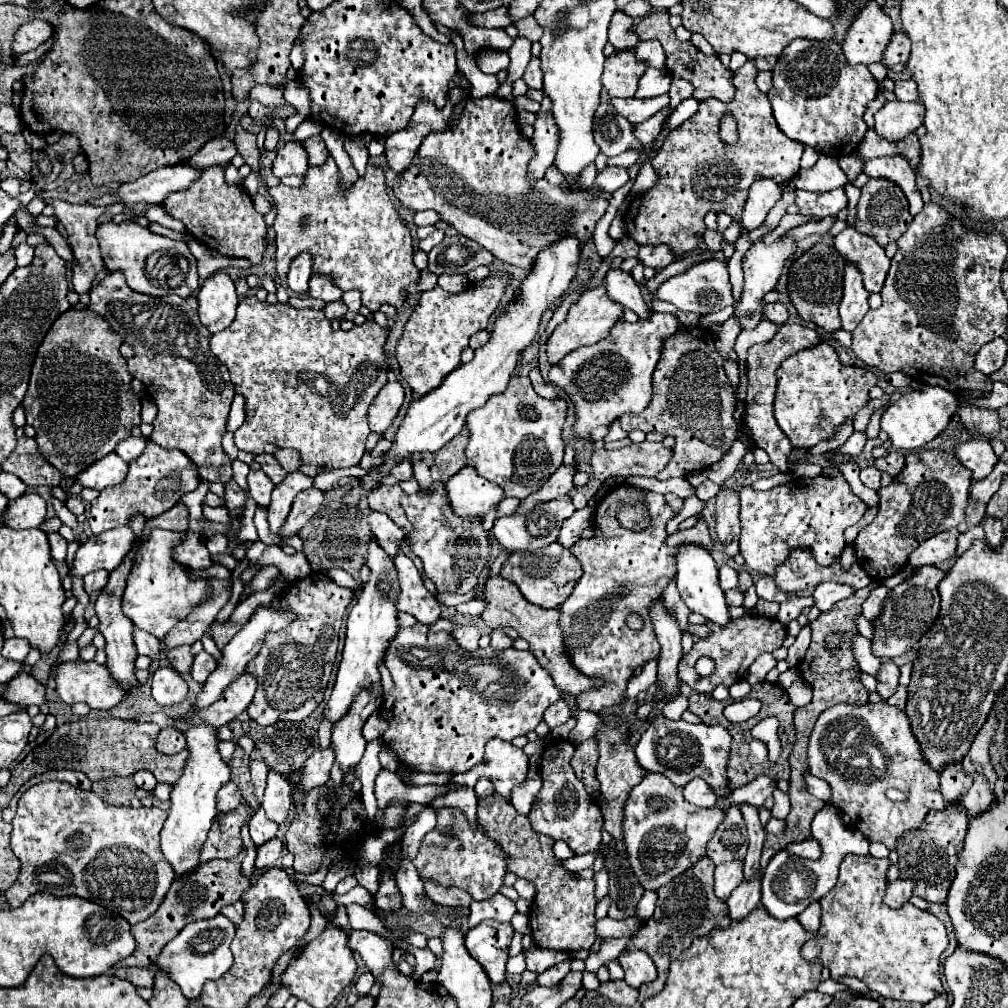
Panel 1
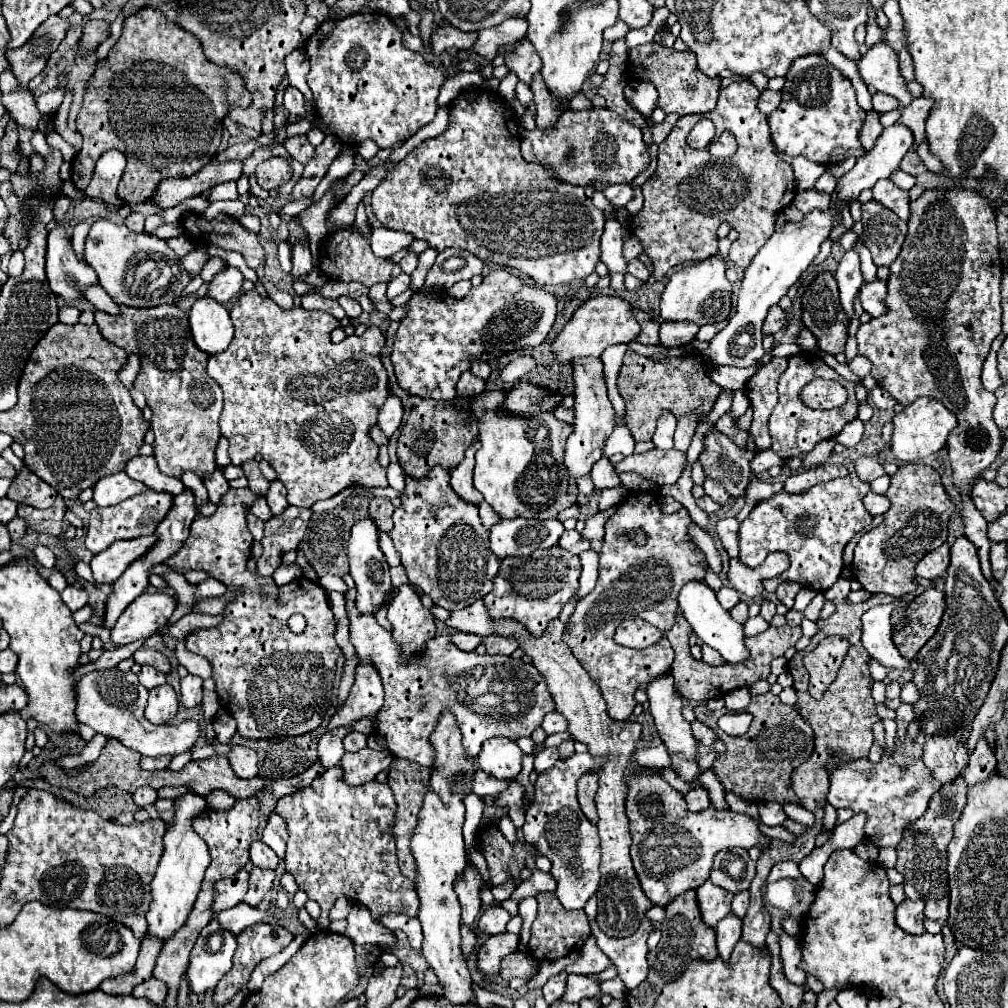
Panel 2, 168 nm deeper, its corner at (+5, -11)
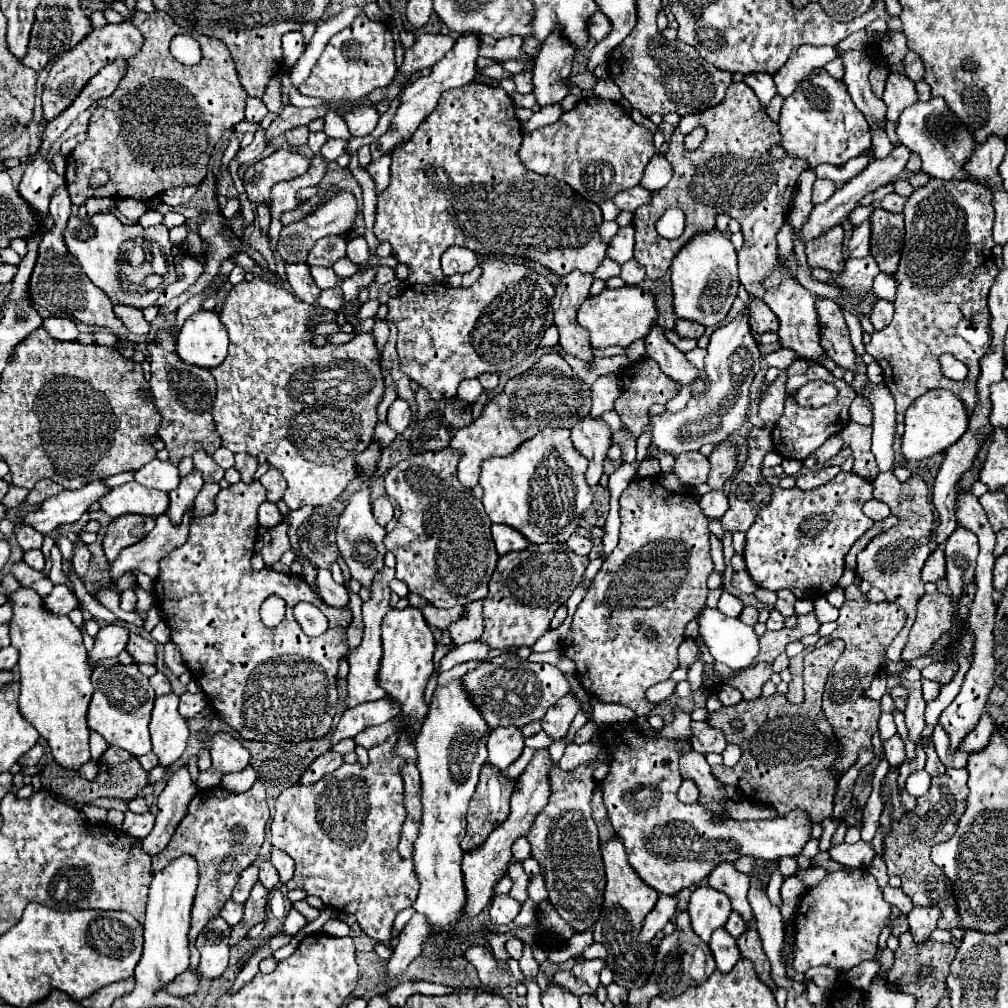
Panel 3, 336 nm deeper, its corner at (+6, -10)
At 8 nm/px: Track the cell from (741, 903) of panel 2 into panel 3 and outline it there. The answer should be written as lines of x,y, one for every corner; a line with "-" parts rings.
732,913
730,915
730,919
728,919
728,923
726,923
726,927
724,927
734,939
738,939
744,931
746,931
746,927
744,927
744,921
736,915
736,913

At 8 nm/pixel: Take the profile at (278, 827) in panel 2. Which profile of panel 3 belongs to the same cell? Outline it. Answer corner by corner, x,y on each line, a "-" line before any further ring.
272,851
272,859
270,861
276,867
276,871
280,875
280,881
288,883
292,879
292,875
294,875
294,863
292,863
292,859
288,855
284,855
282,851

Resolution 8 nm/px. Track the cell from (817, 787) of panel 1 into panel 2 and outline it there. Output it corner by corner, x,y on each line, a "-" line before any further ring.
827,802
824,806
823,829
824,830
833,830
836,827
836,821
837,821
837,812

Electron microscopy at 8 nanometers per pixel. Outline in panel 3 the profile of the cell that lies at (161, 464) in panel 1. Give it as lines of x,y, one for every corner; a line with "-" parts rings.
122,515
120,519
114,519
108,525
108,531
104,535
104,553
108,563
112,563
120,549
126,549
138,541
142,541
150,531
154,529
154,519
140,517
140,515

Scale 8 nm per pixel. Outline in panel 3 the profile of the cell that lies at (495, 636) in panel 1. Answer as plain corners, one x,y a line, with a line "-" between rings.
558,543
532,545
524,551
502,555
484,599
484,633
480,641
492,649
506,649
512,645
532,647
550,629
556,609
564,605
580,585
586,567
588,557
580,557
568,545

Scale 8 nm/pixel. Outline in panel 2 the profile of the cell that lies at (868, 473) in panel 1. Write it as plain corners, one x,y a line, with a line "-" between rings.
869,492
869,496
863,498
863,504
865,504
865,508
869,510
869,514
873,514
873,516
885,514
885,512
889,510
889,500
887,500
887,496
879,496
879,494
875,494
875,492

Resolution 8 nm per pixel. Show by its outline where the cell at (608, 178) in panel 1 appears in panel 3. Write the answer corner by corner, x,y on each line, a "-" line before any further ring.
640,185
632,187
632,189
626,189
626,191
620,191
612,201
616,203
616,207
620,211
636,211
638,207
642,205
648,205
652,199
652,193

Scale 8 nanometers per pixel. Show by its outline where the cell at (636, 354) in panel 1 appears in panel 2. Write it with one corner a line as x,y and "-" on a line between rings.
663,322
661,332
659,332
659,340
667,348
685,346
695,338
697,330
699,330
699,326
689,324
689,322

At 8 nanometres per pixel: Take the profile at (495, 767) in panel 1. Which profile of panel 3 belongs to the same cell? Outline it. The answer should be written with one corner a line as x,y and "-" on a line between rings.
496,727
490,731
486,745
490,753
488,761
504,771
520,757
524,749
524,735
518,727

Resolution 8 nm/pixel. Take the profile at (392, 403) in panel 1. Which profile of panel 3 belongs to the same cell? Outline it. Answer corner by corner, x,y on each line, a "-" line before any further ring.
396,399
388,409
388,425
396,433
404,433
404,429
410,425
410,419
412,419
410,405
404,399

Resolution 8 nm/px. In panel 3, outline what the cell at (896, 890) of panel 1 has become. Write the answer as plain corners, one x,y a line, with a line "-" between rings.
914,907
908,913
908,923
910,923
910,933
914,935
916,943
926,943
932,935
932,931
938,927
940,911
932,907

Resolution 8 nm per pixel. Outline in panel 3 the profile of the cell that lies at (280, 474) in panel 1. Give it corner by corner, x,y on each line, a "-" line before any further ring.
238,453
234,467
236,467
236,471
240,473
242,481
244,481
244,483
250,483
250,481
254,479
254,471
256,471
256,467
258,467
258,459
256,459
256,457
250,457
250,455
246,455
246,453

